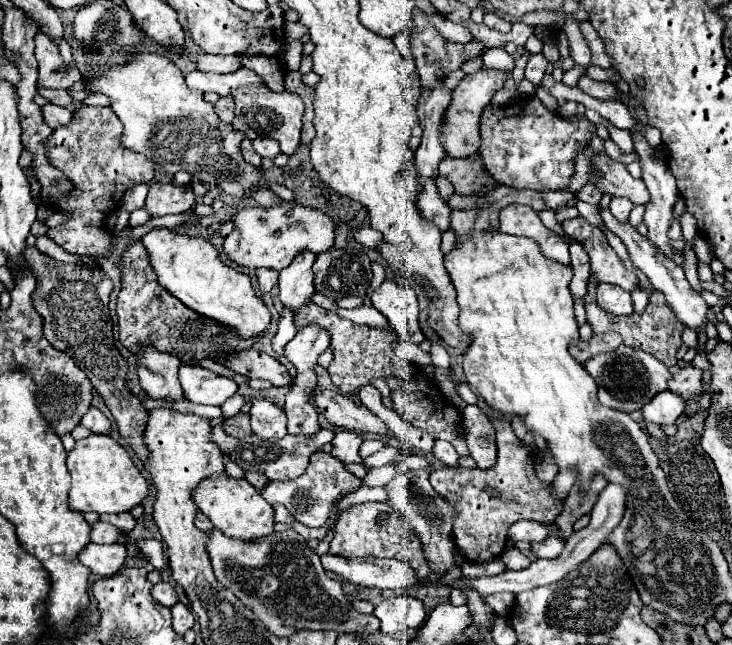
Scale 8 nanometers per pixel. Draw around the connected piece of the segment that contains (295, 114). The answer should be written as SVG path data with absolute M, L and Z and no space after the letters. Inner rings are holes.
M248 86L238 88L234 92L236 100L236 116L232 120L234 130L242 130L248 138L268 136L280 142L284 154L294 154L300 144L300 128L302 128L302 114L304 102L300 96L292 92L272 92L266 86Z

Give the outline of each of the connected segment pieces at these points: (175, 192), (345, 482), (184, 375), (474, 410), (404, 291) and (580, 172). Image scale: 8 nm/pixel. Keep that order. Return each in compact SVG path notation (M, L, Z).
M154 182L150 184L148 196L146 196L146 210L152 218L166 216L166 214L180 214L188 212L196 204L196 196L192 192L192 186L172 186Z
M316 450L310 456L310 464L308 464L304 476L298 476L296 480L268 482L260 490L260 494L266 498L266 502L282 502L298 522L302 522L306 526L312 526L312 528L320 528L320 526L326 524L326 520L332 512L332 504L340 496L350 494L350 492L358 490L360 486L362 486L362 480L356 478L354 474L350 474L336 458L332 458L330 454L326 454L322 450Z
M188 364L180 366L178 380L184 388L184 398L196 404L220 406L238 390L238 384L234 380Z
M466 406L462 412L462 432L468 442L470 456L478 468L492 468L496 464L496 430L490 418L478 406Z
M384 280L372 292L370 300L394 326L400 340L412 344L420 344L424 340L418 324L418 298L410 288L400 286L394 280Z
M592 146L580 148L574 176L564 192L578 194L586 184L594 184L602 194L624 196L634 204L646 204L650 200L642 180L632 178L622 162L612 160L606 152L596 152Z

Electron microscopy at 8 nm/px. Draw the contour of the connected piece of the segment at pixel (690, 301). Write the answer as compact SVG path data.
M602 210L600 214L602 214L602 218L604 218L606 228L608 228L610 232L614 232L614 234L626 244L626 248L628 248L628 252L630 252L630 258L632 258L634 266L640 268L640 270L650 278L652 286L654 286L658 292L662 292L662 294L666 296L666 302L668 302L668 306L672 308L672 312L676 312L678 320L680 320L684 326L692 328L692 330L706 328L710 306L706 304L706 300L702 298L700 292L696 292L696 290L690 288L690 284L688 284L688 280L686 280L686 276L684 276L684 270L678 268L674 262L666 260L666 258L654 248L654 244L650 244L648 238L640 236L628 222L626 222L626 224L620 224L618 220L614 220L614 216L610 214L610 210Z

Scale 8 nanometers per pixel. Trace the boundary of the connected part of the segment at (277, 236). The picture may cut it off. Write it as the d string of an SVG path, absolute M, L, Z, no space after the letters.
M282 202L272 208L250 206L240 210L234 216L234 232L224 240L224 252L228 258L240 266L248 268L286 268L296 254L300 252L314 252L324 254L334 248L334 222L328 214L320 210L312 210L294 202Z

